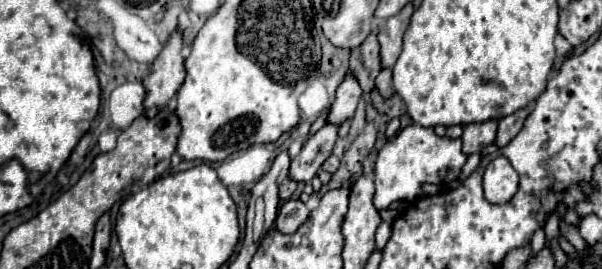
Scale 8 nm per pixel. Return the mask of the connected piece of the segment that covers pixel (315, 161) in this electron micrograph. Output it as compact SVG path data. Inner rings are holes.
M329 125L311 135L309 141L303 145L301 153L291 161L289 179L297 183L309 183L317 175L317 169L323 165L323 161L331 155L335 141L337 129L329 129Z

